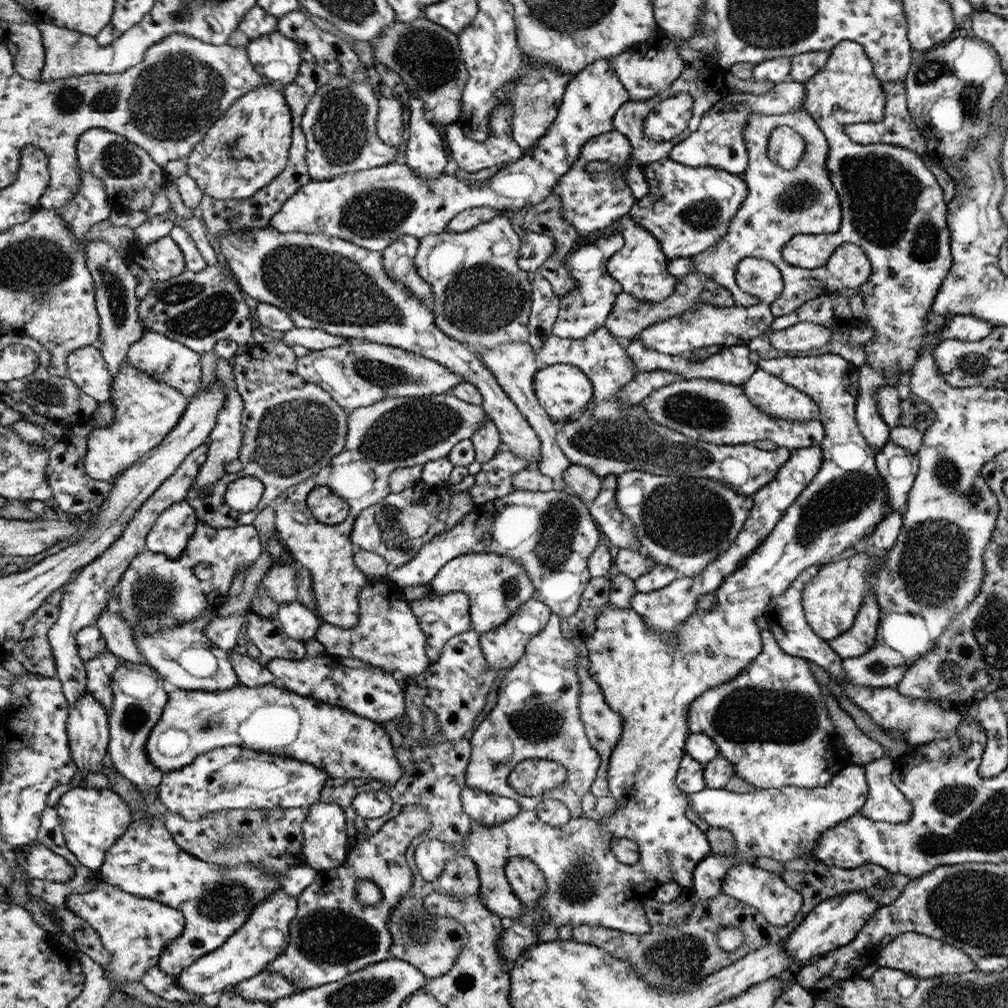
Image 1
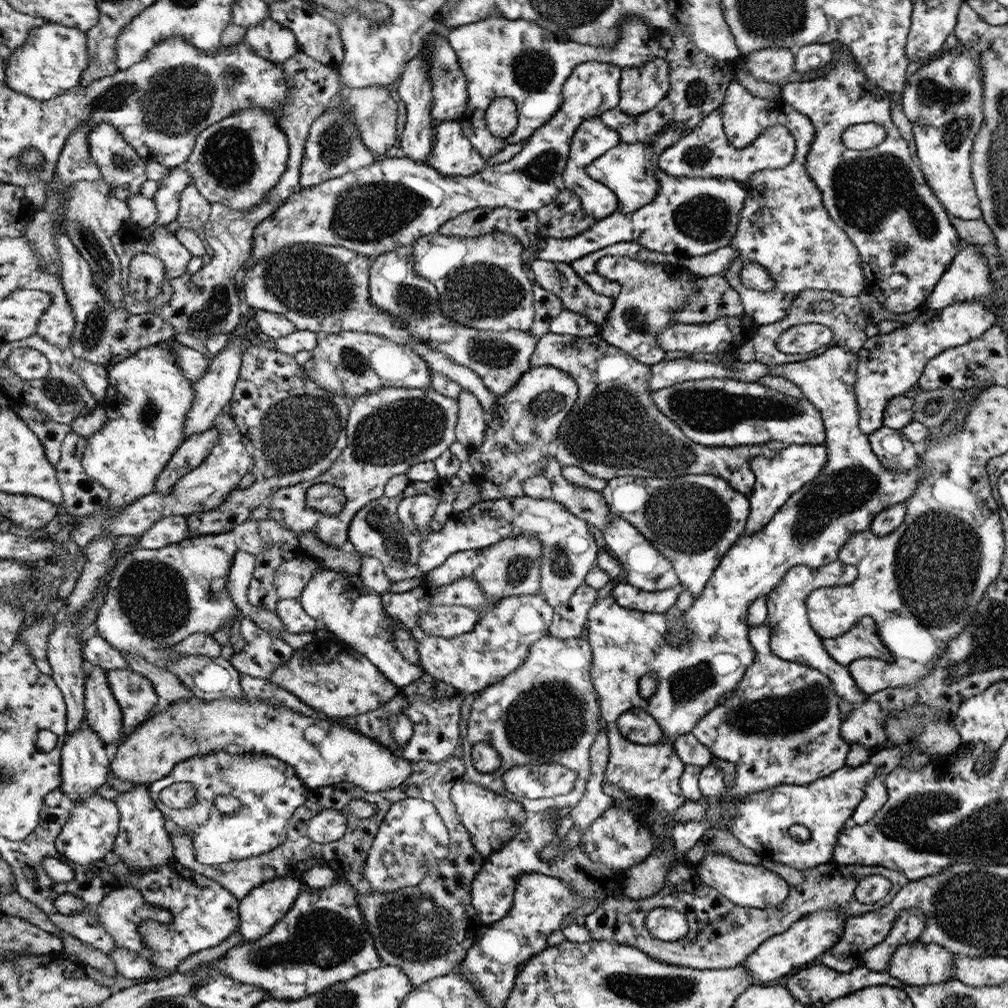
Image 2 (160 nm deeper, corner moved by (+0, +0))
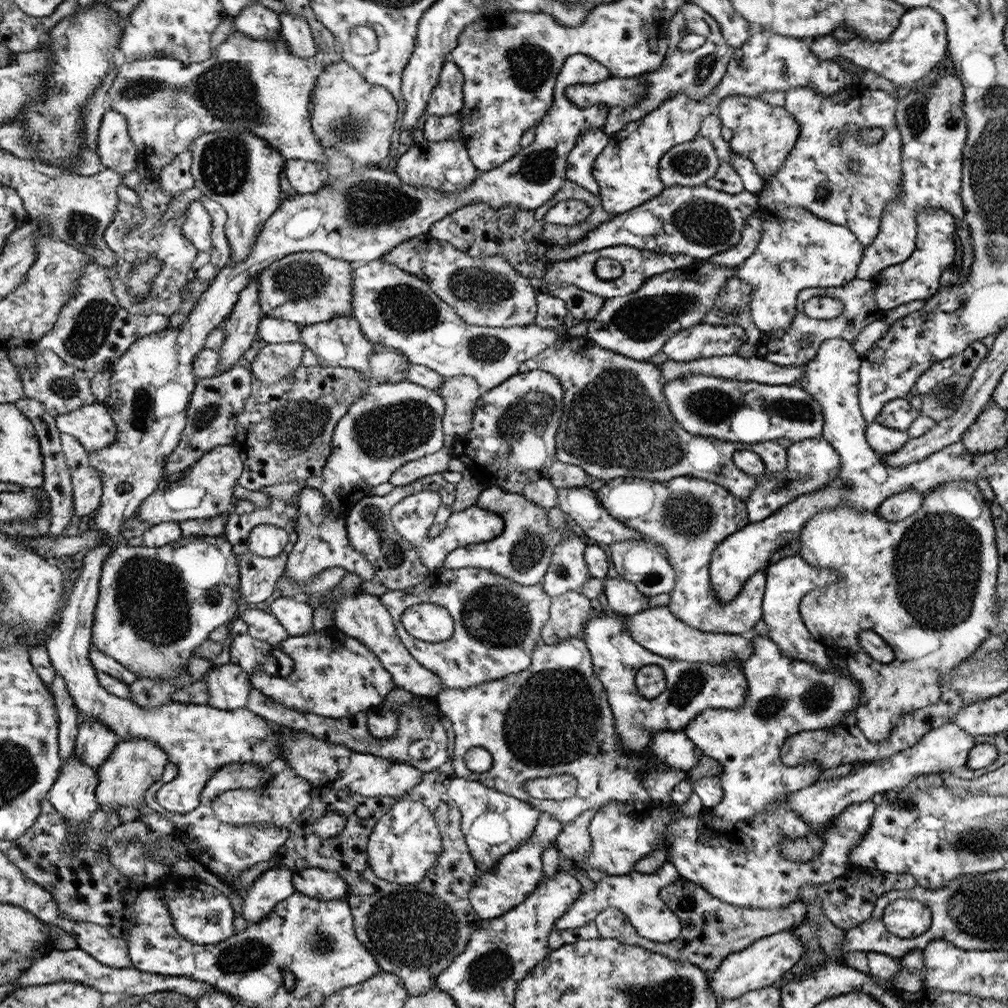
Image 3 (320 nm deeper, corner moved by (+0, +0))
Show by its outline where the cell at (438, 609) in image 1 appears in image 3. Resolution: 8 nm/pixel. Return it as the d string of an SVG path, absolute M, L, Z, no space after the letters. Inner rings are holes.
M479 568L441 569L433 570L416 586L406 590L388 590L379 596L388 608L397 627L401 641L409 649L410 654L423 667L434 671L445 685L445 688L470 688L481 685L483 682L495 681L509 674L516 674L526 670L531 663L531 656L535 647L541 643L541 630L549 620L552 597L544 590L541 584L522 586L509 578L494 574L489 570ZM430 602L444 607L454 621L454 634L442 642L424 642L414 638L406 632L402 625L402 614L413 604Z

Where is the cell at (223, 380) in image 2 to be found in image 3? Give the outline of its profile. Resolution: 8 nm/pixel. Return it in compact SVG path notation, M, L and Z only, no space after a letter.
M257 276L241 292L236 308L224 321L225 343L218 350L222 364L219 366L219 374L236 365L252 342L258 339L258 325L263 314L259 303L259 282L256 278Z

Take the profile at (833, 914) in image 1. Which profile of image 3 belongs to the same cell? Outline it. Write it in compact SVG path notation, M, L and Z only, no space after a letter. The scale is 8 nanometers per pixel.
M791 929L758 939L746 949L730 954L720 969L709 972L709 976L713 976L714 995L718 995L718 999L722 999L723 1003L771 986L794 967L802 956L805 956L805 952L806 948L801 944L801 938L797 938Z

